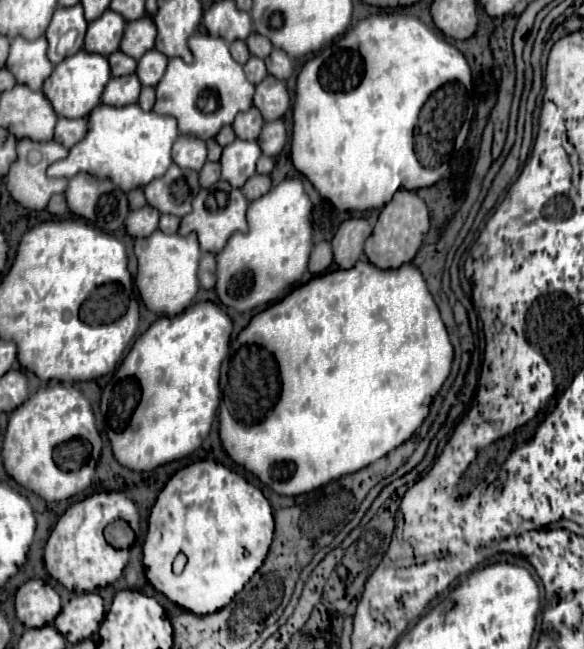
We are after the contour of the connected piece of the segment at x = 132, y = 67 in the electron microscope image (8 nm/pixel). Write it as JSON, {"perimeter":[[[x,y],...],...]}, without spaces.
{"perimeter":[[[116,51],[112,55],[108,55],[108,63],[110,63],[110,71],[112,77],[122,77],[122,75],[130,75],[136,71],[136,61],[128,55],[124,55],[122,51]]]}

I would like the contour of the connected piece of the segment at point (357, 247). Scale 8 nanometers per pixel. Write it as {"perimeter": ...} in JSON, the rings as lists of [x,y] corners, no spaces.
{"perimeter":[[[348,219],[344,221],[334,239],[332,239],[332,251],[334,251],[334,261],[338,263],[340,269],[352,269],[354,263],[360,259],[364,241],[370,235],[372,227],[368,225],[366,219]]]}

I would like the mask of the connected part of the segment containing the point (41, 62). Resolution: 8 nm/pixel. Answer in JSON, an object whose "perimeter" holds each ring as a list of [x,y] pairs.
{"perimeter":[[[24,37],[12,39],[6,69],[16,77],[20,85],[28,85],[32,91],[40,91],[46,77],[52,73],[54,65],[46,57],[48,43],[44,37],[36,41],[26,41]]]}

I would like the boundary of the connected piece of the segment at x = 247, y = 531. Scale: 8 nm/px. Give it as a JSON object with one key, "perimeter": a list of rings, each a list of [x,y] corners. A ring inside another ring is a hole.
{"perimeter":[[[215,460],[193,462],[168,479],[154,507],[150,509],[148,535],[144,541],[146,579],[156,591],[194,615],[216,613],[218,609],[228,605],[260,569],[270,549],[274,531],[273,509],[258,487],[250,485],[244,477]],[[178,553],[184,553],[188,557],[188,565],[182,575],[172,573],[172,561]]]}

